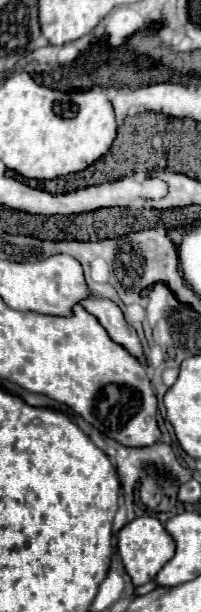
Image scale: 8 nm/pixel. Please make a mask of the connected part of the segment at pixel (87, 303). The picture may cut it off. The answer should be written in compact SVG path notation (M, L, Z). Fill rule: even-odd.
M90 295L90 297L82 299L80 303L82 303L82 307L88 313L92 313L94 317L98 317L98 321L102 323L102 327L108 331L108 335L116 343L120 343L122 347L126 347L136 357L144 355L142 345L138 341L138 335L136 335L134 327L126 323L126 319L122 315L122 309L114 301L106 299L106 297L100 297L100 295L98 297Z

